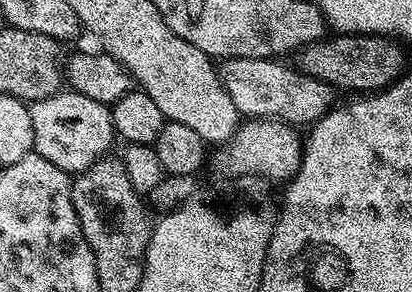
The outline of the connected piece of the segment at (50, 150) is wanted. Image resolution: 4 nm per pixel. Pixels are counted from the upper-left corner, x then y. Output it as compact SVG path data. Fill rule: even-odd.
M62 90L53 96L32 101L29 104L29 113L31 114L31 126L35 126L33 147L36 155L47 158L47 162L59 166L70 174L90 168L96 160L102 159L108 153L105 151L112 146L113 140L115 141L110 109L106 105L95 102L95 98L87 98L72 90Z

